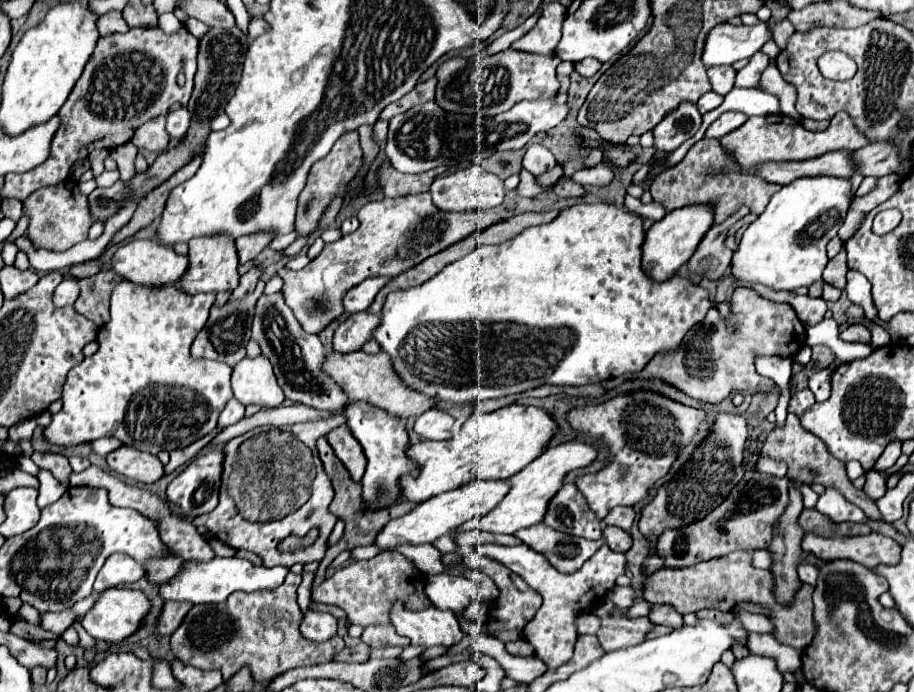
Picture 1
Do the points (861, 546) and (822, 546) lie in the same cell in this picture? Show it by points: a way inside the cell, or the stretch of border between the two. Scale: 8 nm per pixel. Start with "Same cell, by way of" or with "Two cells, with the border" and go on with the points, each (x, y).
Same cell, by way of (841, 548)

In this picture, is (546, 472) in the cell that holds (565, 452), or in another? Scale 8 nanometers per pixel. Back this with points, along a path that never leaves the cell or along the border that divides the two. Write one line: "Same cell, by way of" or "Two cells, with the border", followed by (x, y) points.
Same cell, by way of (557, 464)

